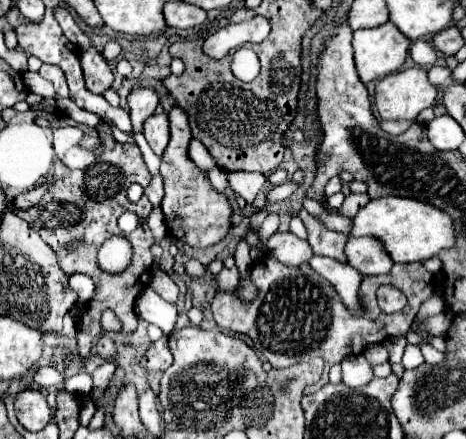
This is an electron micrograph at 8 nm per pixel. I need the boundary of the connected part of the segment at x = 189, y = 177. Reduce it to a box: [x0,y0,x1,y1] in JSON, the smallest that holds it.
[160,105,232,247]

